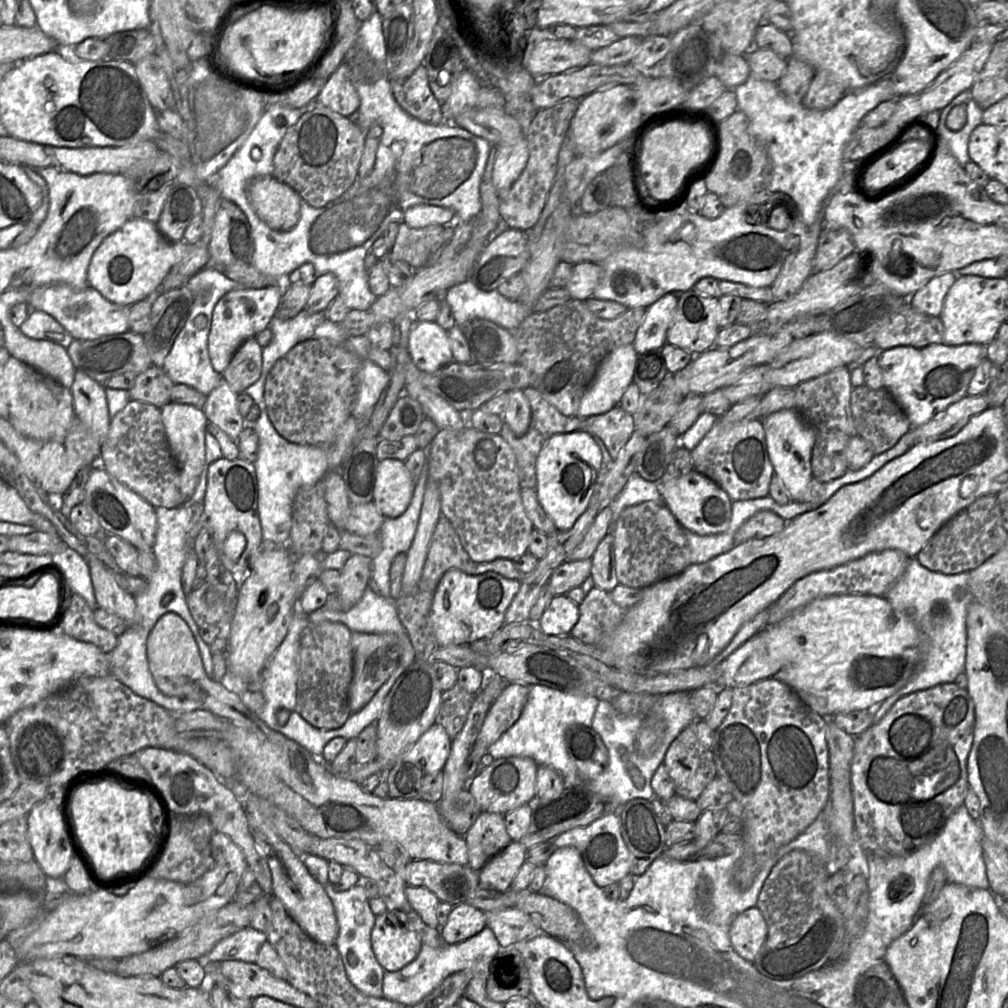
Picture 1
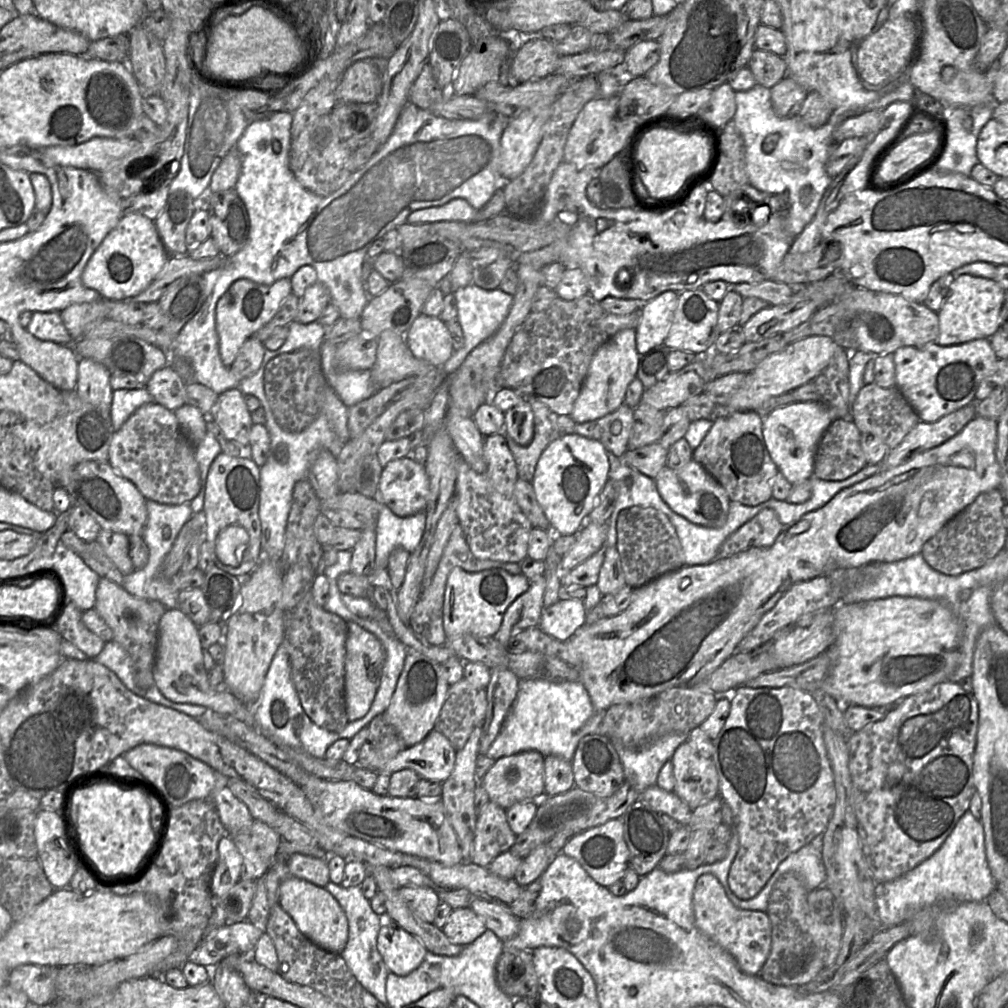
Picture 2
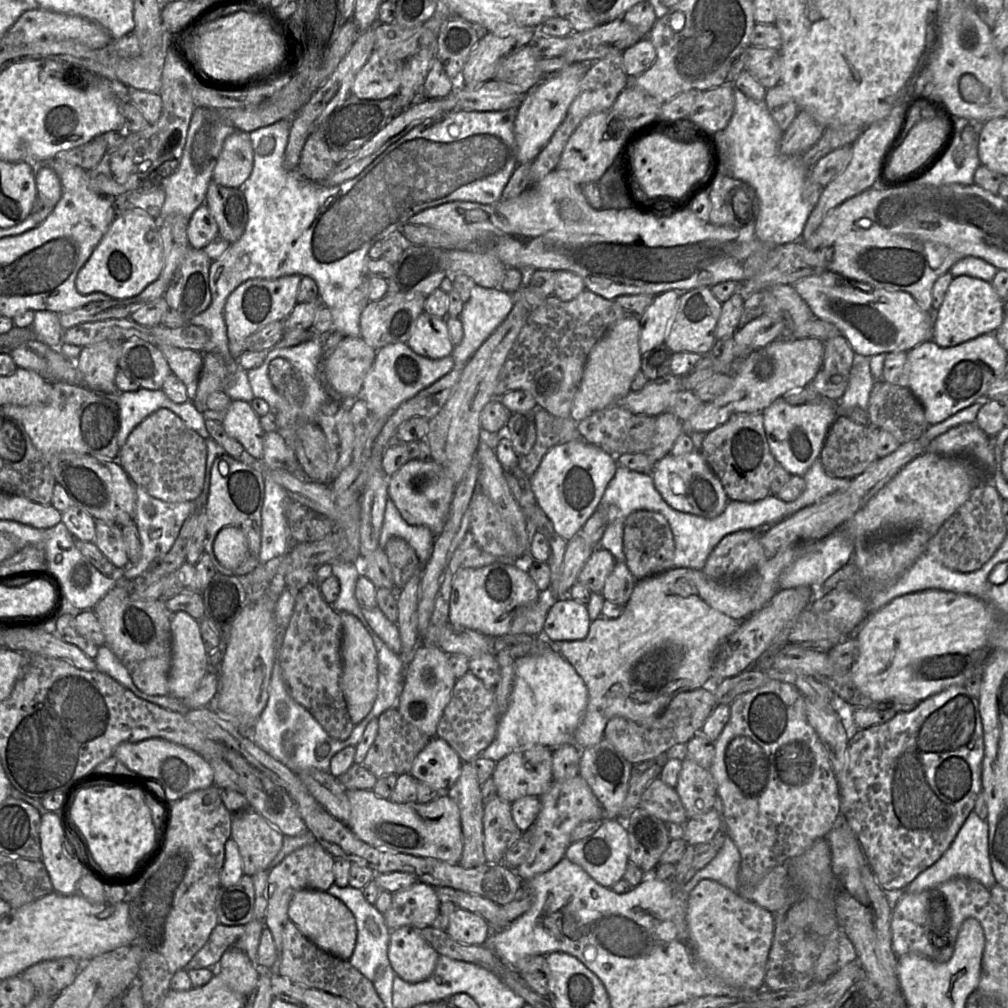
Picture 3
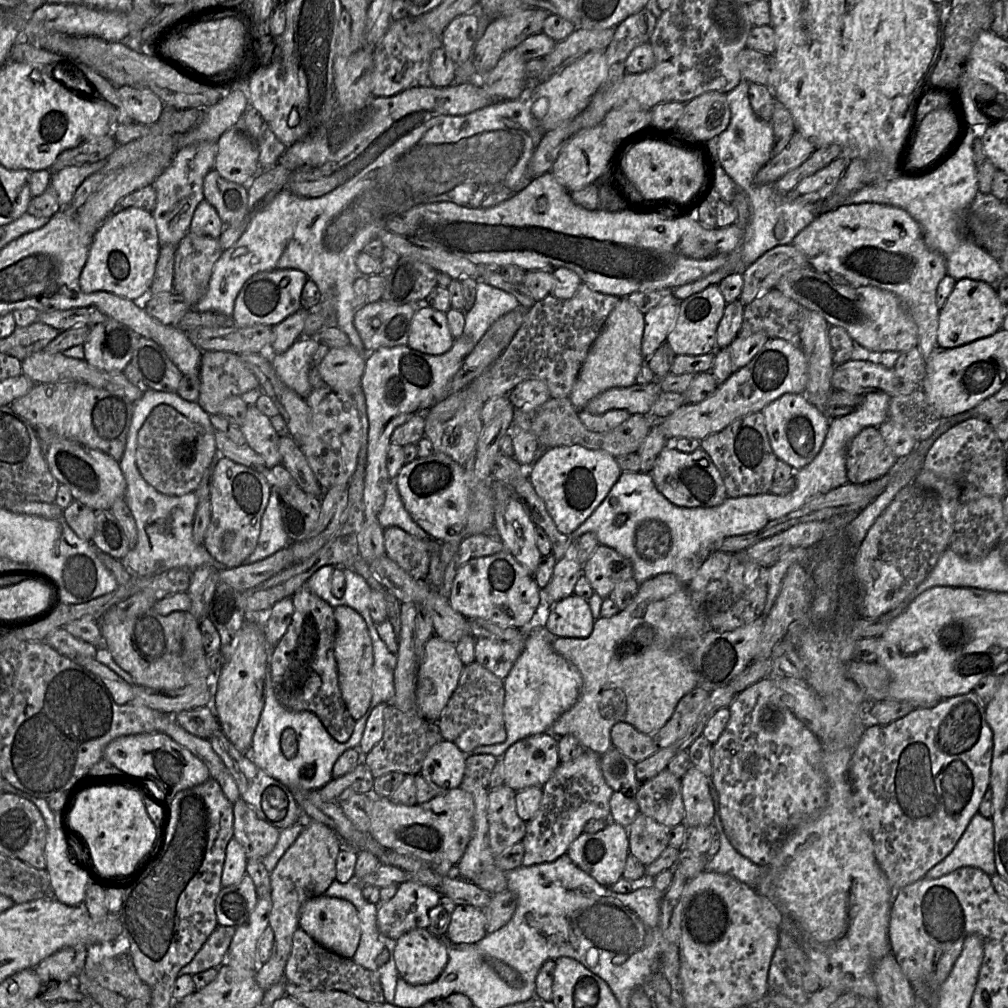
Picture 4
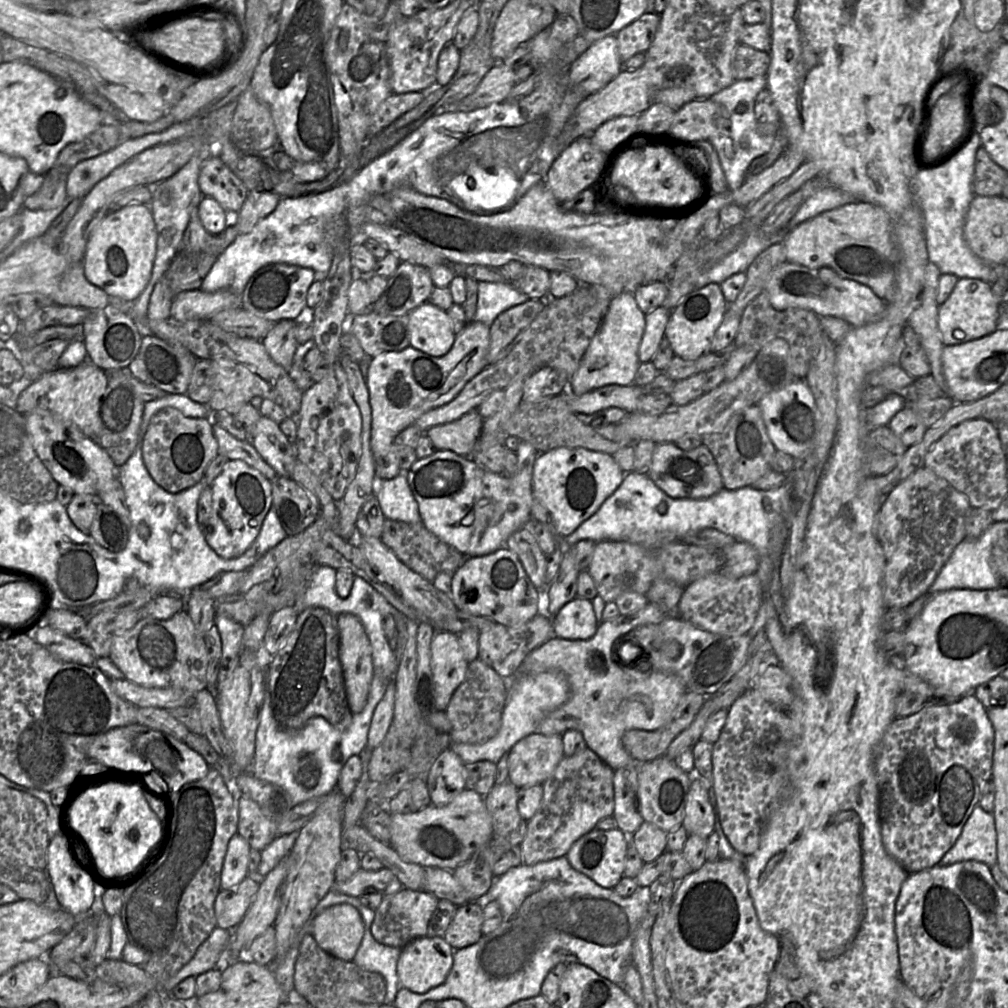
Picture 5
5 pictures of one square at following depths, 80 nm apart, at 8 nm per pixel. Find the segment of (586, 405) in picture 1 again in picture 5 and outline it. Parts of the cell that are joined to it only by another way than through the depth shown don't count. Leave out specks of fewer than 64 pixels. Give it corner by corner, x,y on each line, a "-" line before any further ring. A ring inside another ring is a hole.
622,292
613,297
602,324
582,357
567,391
574,396
580,396
606,385
634,384
640,364
638,349
645,325
645,314
638,307
633,293

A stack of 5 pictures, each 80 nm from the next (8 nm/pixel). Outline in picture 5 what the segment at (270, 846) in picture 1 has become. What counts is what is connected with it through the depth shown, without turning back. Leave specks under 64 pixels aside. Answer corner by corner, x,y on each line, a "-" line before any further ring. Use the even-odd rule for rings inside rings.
337,904
311,919
310,934
325,952
352,961
362,941
364,924
355,907

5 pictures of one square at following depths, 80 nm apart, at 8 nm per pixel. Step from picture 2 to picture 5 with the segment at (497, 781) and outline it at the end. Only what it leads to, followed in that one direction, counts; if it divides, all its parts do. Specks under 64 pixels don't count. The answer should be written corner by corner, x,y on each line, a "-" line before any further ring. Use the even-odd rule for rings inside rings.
534,732
509,751
508,781
518,789
543,784
564,757
562,735

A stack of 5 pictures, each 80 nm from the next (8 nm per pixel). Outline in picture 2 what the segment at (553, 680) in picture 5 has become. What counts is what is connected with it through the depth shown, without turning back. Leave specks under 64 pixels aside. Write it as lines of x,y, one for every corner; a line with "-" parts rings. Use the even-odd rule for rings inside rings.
519,680
515,702
486,755
498,760
521,752
538,751
545,757
556,755
572,761
585,735
600,734
604,714
595,710
588,691
580,681

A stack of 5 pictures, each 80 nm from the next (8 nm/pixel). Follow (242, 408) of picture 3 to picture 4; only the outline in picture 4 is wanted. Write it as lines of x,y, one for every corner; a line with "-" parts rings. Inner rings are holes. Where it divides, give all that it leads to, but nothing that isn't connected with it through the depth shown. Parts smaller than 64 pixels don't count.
248,405
244,421
239,426
247,444
270,465
281,464
278,450
279,435
273,428
270,418
256,406

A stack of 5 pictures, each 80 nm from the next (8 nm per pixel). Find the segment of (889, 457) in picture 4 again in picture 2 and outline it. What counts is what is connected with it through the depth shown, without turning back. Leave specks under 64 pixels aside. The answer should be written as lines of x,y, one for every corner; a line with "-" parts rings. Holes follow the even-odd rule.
850,418
834,420
824,431
817,445
813,475
826,481
841,481
867,466
860,445
861,432

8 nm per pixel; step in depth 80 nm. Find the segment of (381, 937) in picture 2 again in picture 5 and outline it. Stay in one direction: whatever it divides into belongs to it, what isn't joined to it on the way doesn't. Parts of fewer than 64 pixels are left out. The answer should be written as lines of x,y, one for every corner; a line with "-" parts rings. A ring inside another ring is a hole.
444,937
413,940
401,949
397,961
400,985
424,993
442,984
452,968
454,950

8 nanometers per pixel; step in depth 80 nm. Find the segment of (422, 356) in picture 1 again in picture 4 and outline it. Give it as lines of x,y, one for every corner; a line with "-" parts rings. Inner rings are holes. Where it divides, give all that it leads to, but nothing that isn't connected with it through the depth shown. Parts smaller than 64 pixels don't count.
425,304
415,312
407,345
428,355
442,355
454,344
446,314

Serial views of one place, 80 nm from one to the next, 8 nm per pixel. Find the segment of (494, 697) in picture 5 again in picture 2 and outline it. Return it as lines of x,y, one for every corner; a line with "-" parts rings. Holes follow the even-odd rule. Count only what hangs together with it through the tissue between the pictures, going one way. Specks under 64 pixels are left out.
463,678
450,686
434,729
448,738
459,751
474,728
483,727
487,705
486,690
472,686

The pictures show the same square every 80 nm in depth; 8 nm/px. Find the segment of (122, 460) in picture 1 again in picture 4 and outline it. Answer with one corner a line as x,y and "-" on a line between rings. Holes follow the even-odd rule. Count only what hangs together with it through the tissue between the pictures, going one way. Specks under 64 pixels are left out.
166,404
155,407
138,432
137,467
146,482
162,494
182,496
194,492
216,454
214,434

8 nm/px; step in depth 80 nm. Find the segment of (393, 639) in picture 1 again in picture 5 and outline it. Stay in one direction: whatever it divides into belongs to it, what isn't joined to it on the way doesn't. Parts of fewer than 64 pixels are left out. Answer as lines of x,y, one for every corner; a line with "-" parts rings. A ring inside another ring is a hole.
351,613
337,616
340,632
339,659
352,714
360,713
368,699
374,668
372,647
361,620

